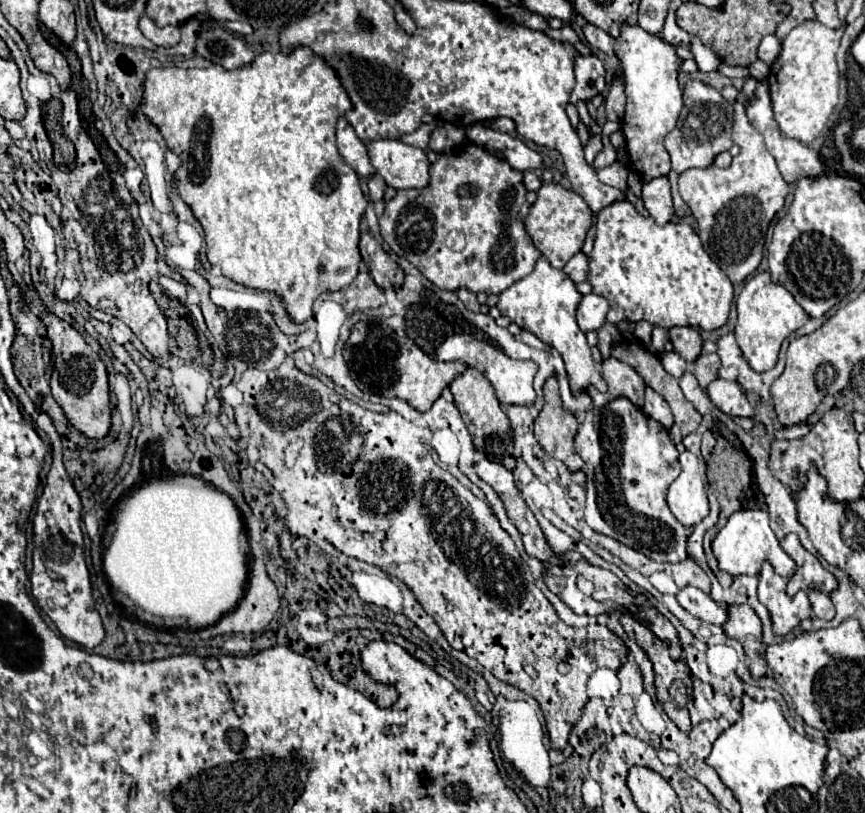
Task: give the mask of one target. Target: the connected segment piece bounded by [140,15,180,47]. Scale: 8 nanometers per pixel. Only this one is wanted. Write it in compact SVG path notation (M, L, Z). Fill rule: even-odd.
M142 17L140 19L140 29L142 29L142 33L154 43L154 45L158 45L158 47L174 47L174 45L178 45L178 41L180 41L180 29L178 27L156 27L154 23L152 23L152 19L150 17Z

